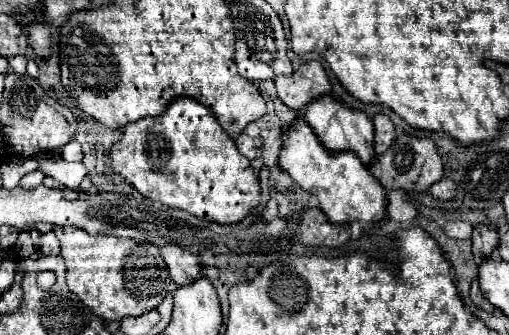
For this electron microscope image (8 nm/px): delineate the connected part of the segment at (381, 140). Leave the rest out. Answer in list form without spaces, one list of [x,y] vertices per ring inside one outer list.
[[[377,114],[373,118],[373,124],[375,124],[375,152],[377,156],[381,156],[395,140],[395,126],[385,114]]]

